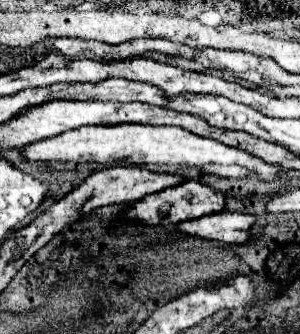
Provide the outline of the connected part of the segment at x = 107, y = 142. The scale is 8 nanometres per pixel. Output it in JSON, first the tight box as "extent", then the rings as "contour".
{"extent":[20,125,282,181],"contour":[[[86,125],[78,127],[48,139],[40,139],[20,147],[20,155],[28,163],[48,163],[48,161],[72,161],[72,163],[102,163],[116,165],[120,161],[128,161],[132,165],[178,165],[178,167],[194,167],[202,173],[210,173],[224,179],[244,179],[244,177],[260,177],[262,181],[280,179],[282,169],[264,163],[258,157],[242,149],[228,147],[214,139],[202,139],[182,127],[156,127],[156,125]]]}

